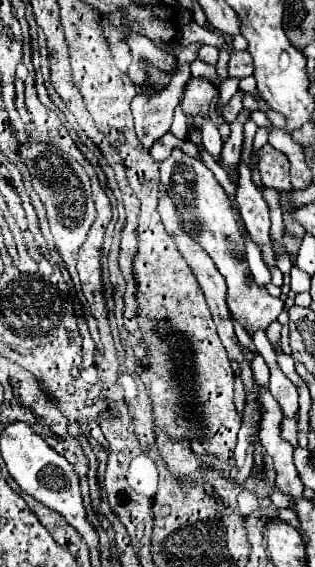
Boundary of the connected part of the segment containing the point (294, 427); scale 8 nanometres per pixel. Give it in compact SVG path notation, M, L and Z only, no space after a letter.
M298 414L294 418L282 418L282 424L280 424L280 430L282 430L282 438L286 442L290 442L294 448L298 446Z

